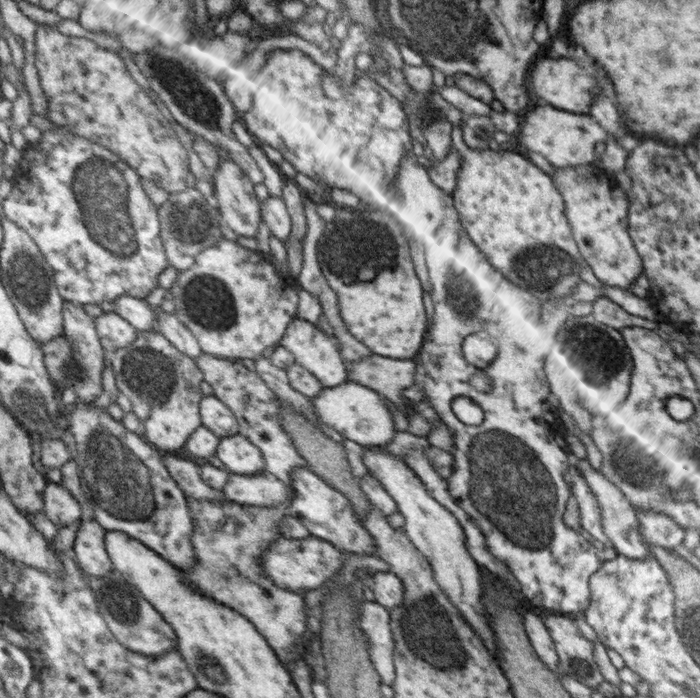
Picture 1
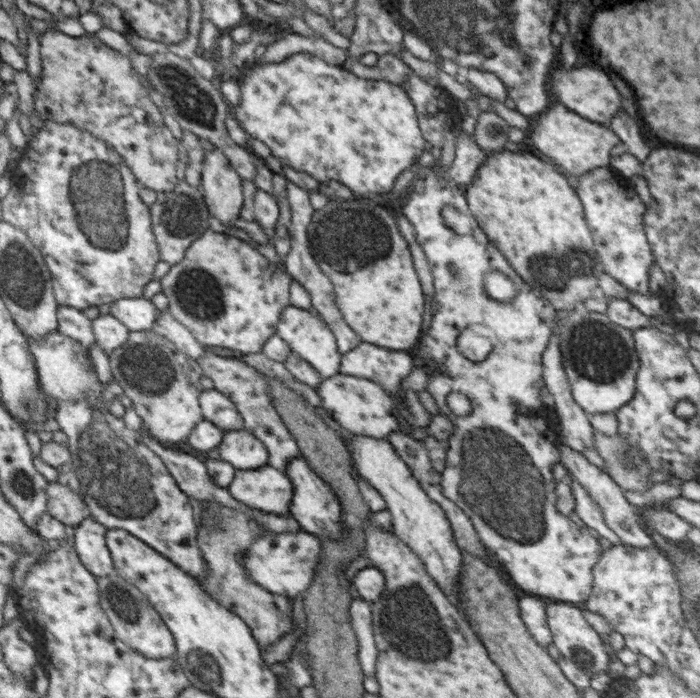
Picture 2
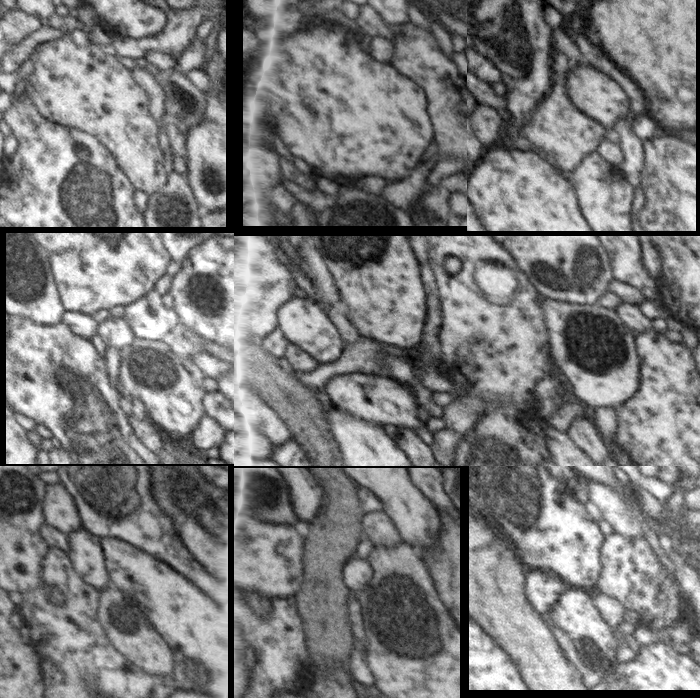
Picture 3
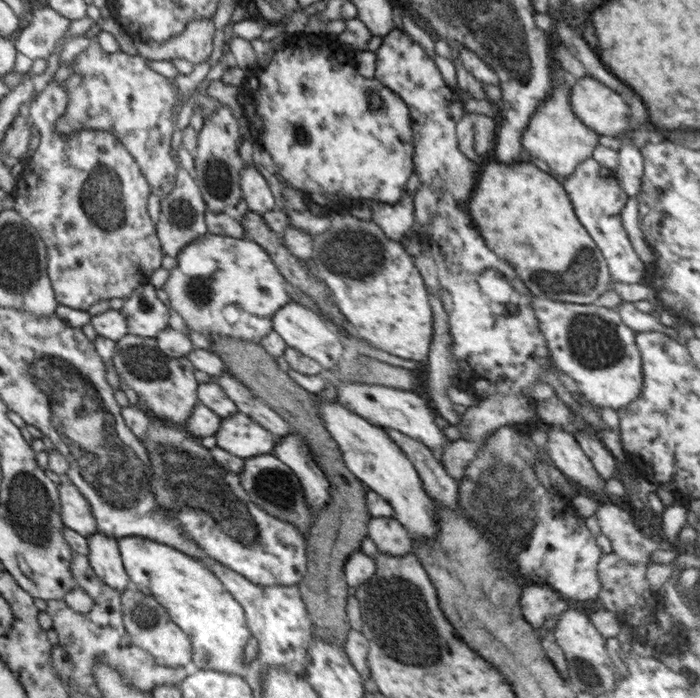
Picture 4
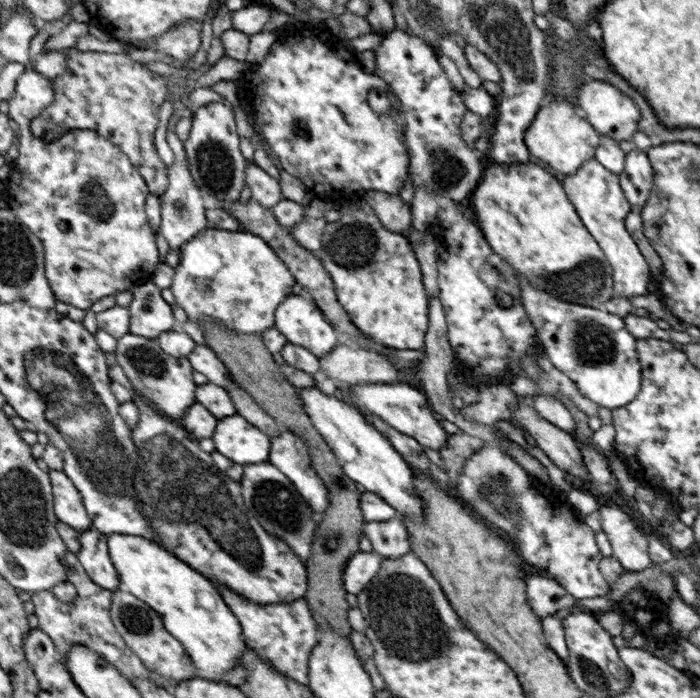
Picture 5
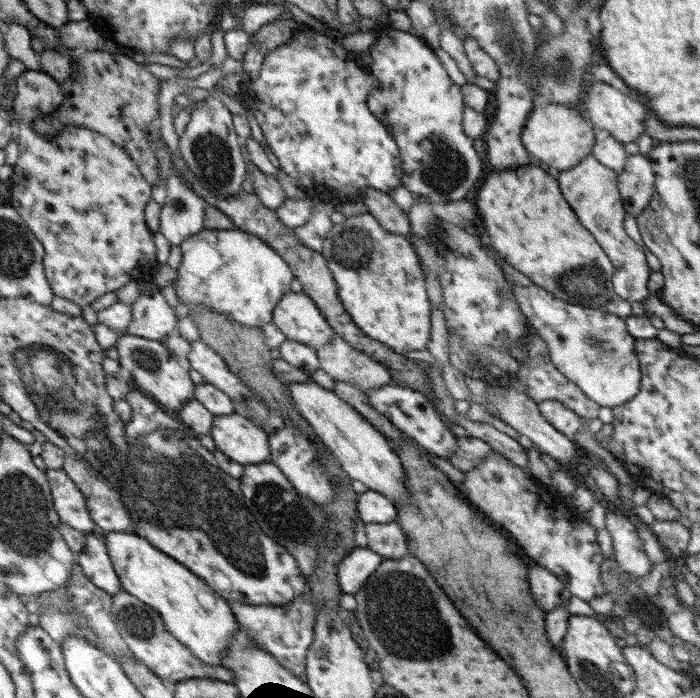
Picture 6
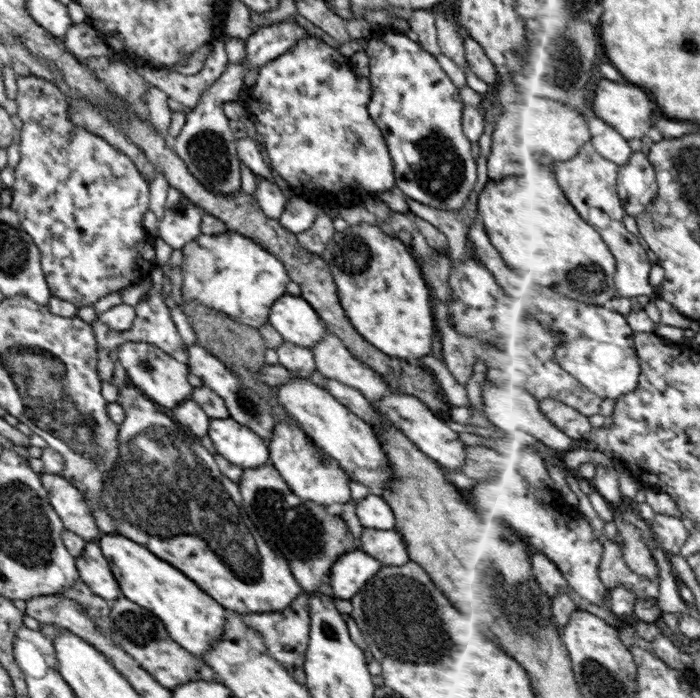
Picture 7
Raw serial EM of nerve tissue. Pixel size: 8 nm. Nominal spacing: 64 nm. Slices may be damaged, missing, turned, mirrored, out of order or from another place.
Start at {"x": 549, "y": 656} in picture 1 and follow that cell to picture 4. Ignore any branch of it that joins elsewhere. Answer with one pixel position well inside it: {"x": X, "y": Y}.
{"x": 539, "y": 604}

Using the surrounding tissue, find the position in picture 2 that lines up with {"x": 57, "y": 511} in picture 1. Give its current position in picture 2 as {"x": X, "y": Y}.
{"x": 58, "y": 509}

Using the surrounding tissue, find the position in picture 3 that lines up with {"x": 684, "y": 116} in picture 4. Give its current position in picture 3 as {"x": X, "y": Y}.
{"x": 686, "y": 108}

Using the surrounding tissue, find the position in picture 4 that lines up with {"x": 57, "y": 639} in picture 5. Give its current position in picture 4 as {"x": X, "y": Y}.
{"x": 76, "y": 649}

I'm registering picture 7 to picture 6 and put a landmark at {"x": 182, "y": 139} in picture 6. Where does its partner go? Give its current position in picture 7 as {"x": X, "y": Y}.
{"x": 181, "y": 144}

